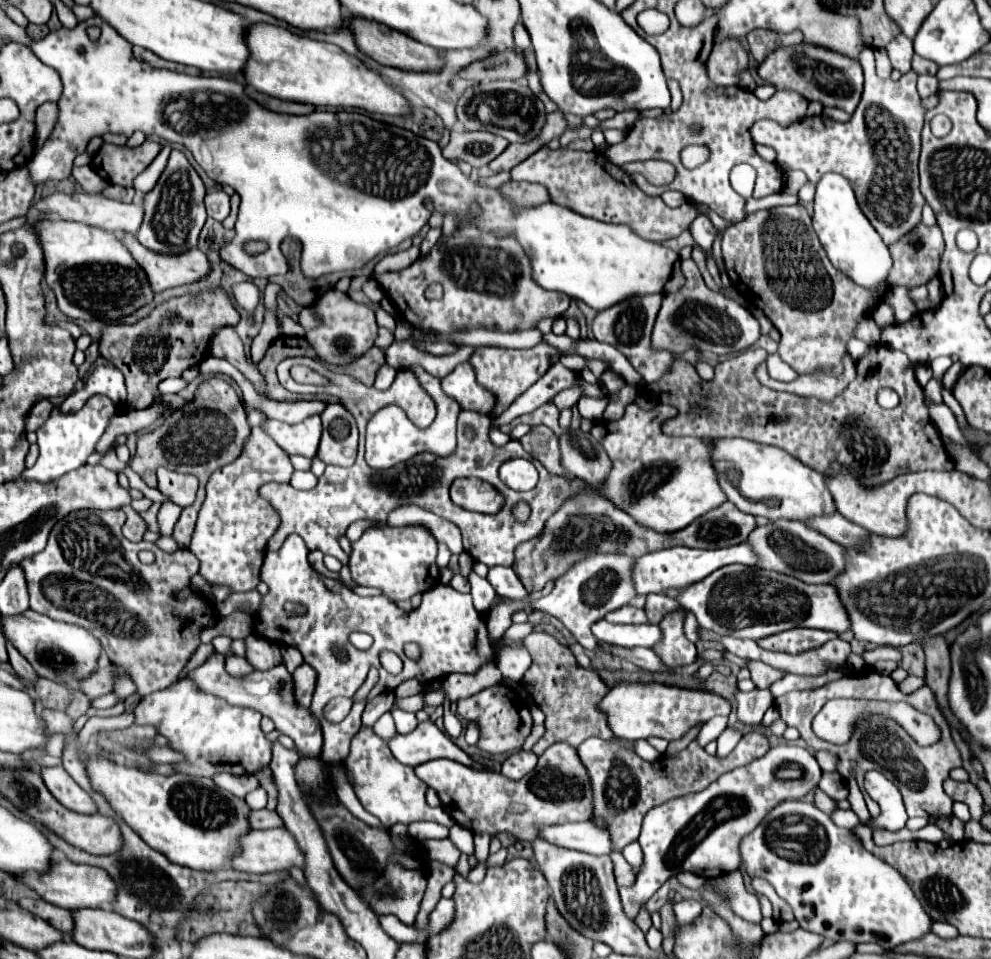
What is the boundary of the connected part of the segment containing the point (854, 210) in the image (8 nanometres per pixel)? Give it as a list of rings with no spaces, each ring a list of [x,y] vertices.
[[[828,173],[820,177],[820,183],[816,183],[812,221],[814,221],[814,231],[818,233],[820,243],[826,249],[836,269],[840,269],[854,283],[864,285],[864,287],[878,287],[886,281],[886,275],[892,267],[890,251],[882,243],[876,229],[870,225],[862,209],[858,207],[854,189],[848,179],[836,173]]]

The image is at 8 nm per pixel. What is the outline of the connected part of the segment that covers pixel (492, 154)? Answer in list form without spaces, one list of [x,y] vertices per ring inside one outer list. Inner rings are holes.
[[[450,131],[450,143],[444,147],[444,157],[452,161],[466,161],[472,167],[484,167],[496,159],[508,141],[488,131]]]

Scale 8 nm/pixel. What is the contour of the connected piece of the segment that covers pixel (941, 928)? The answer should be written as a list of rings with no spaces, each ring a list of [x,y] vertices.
[[[934,923],[934,933],[936,933],[938,937],[944,937],[944,939],[954,939],[954,937],[960,935],[960,933],[958,933],[952,925],[948,925],[948,923]]]

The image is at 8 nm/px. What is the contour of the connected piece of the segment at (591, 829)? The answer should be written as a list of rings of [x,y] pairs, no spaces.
[[[590,821],[584,823],[562,823],[562,825],[542,825],[536,837],[554,843],[564,849],[576,849],[590,855],[610,855],[610,835],[608,831],[596,827]]]

